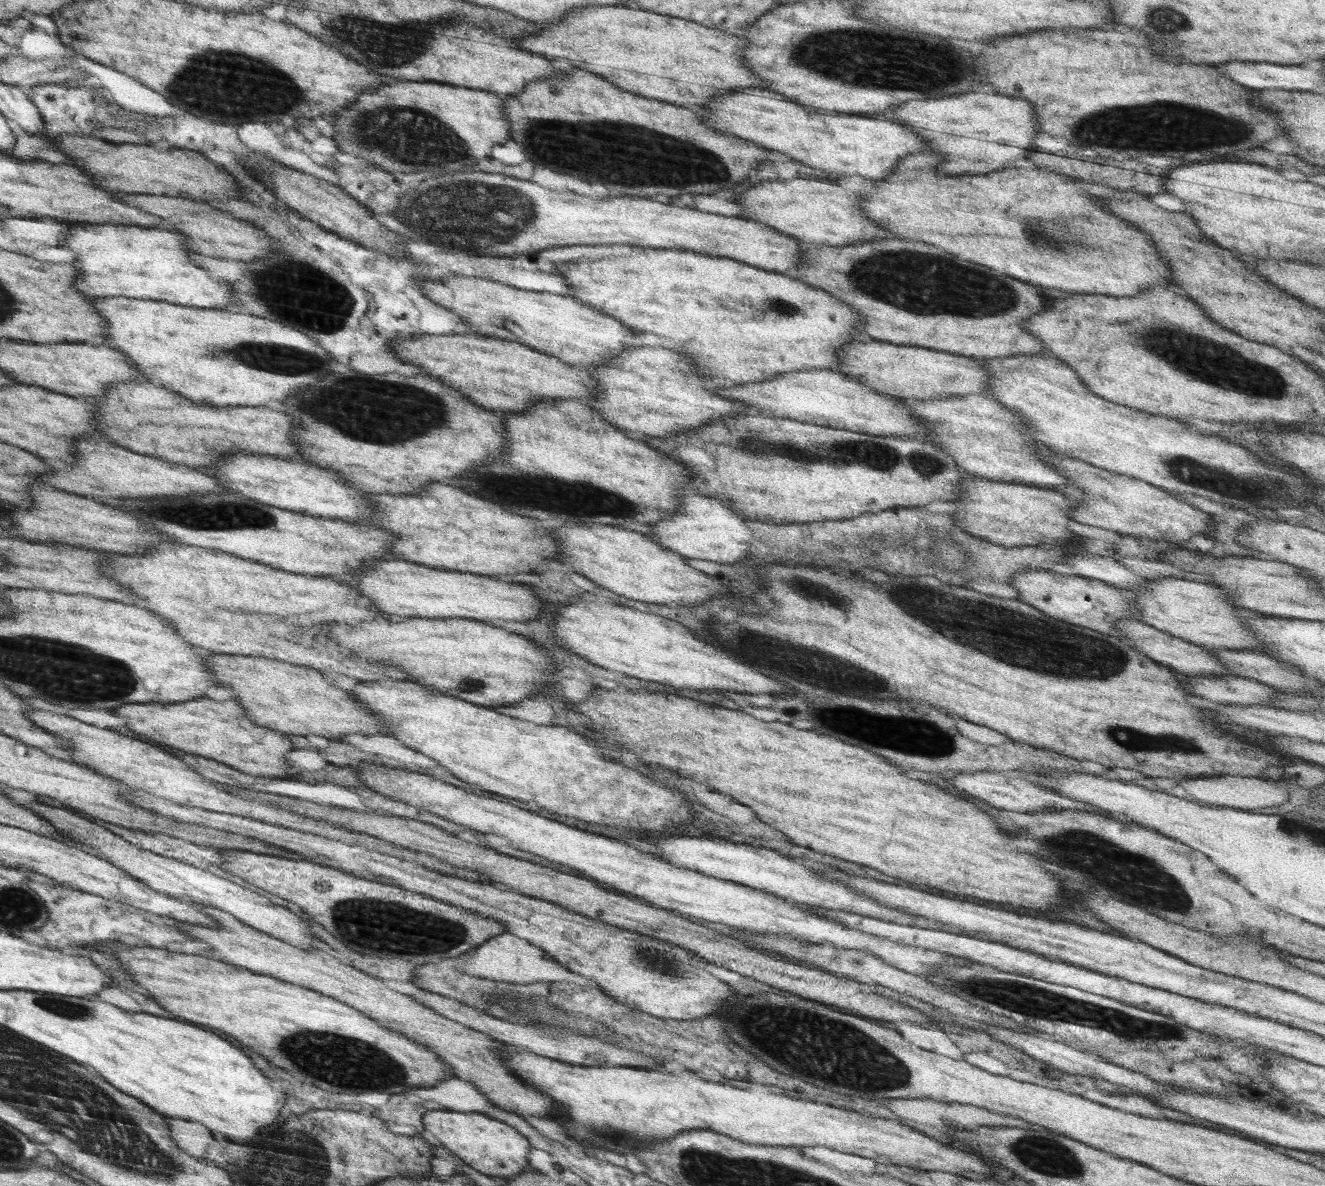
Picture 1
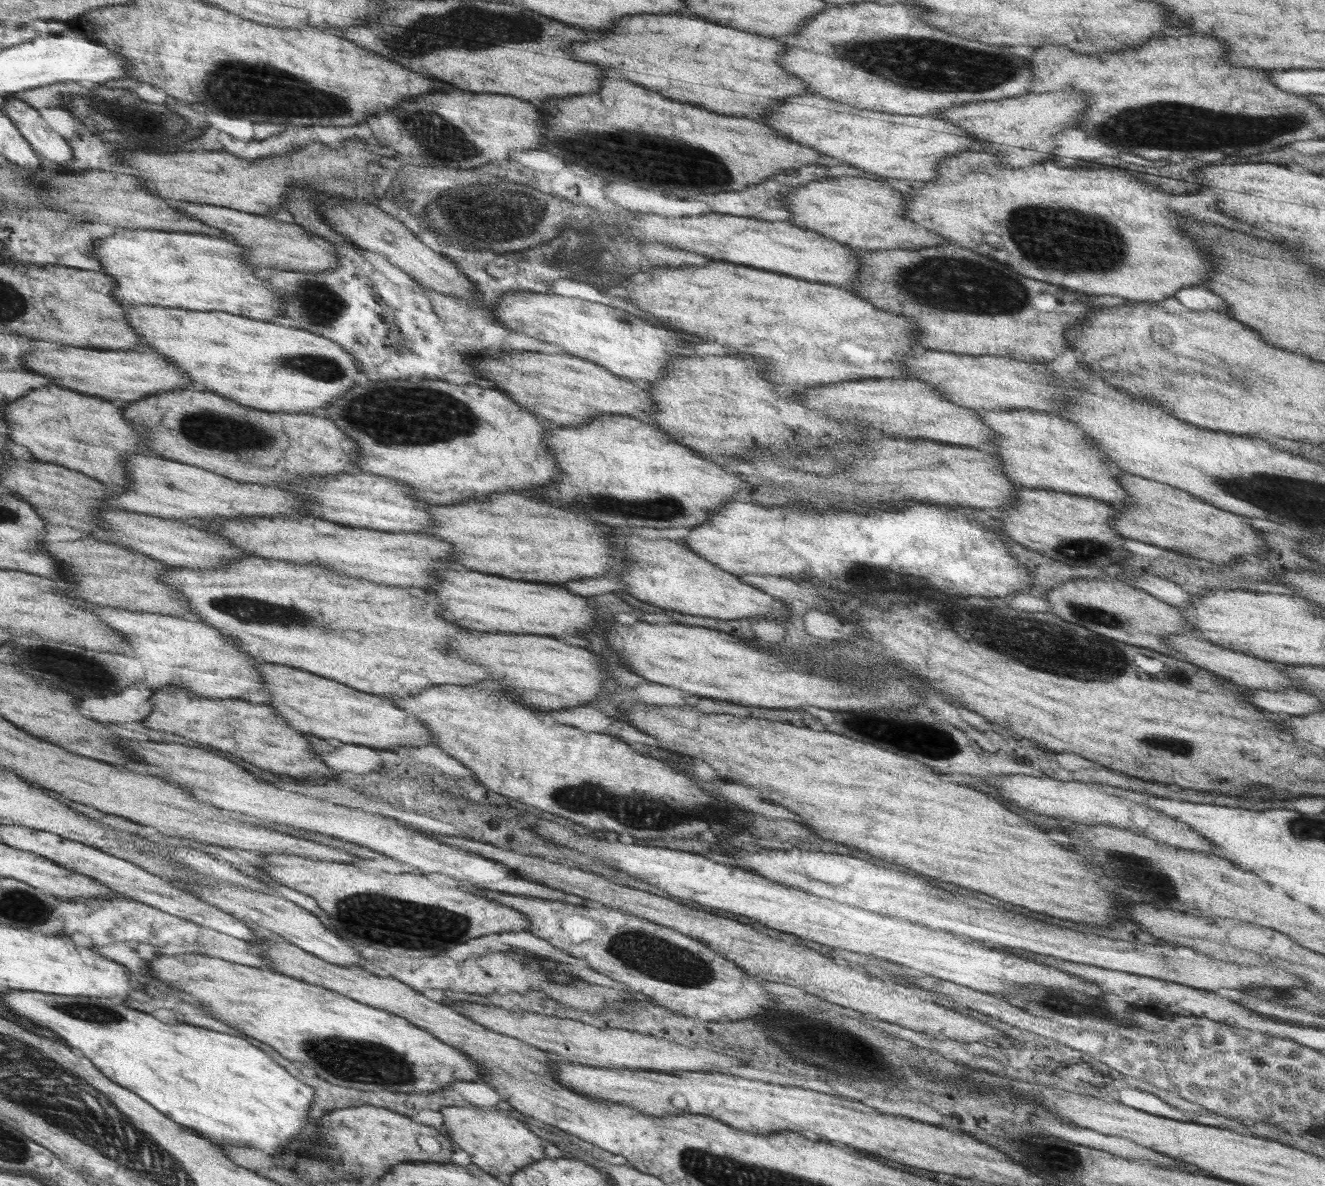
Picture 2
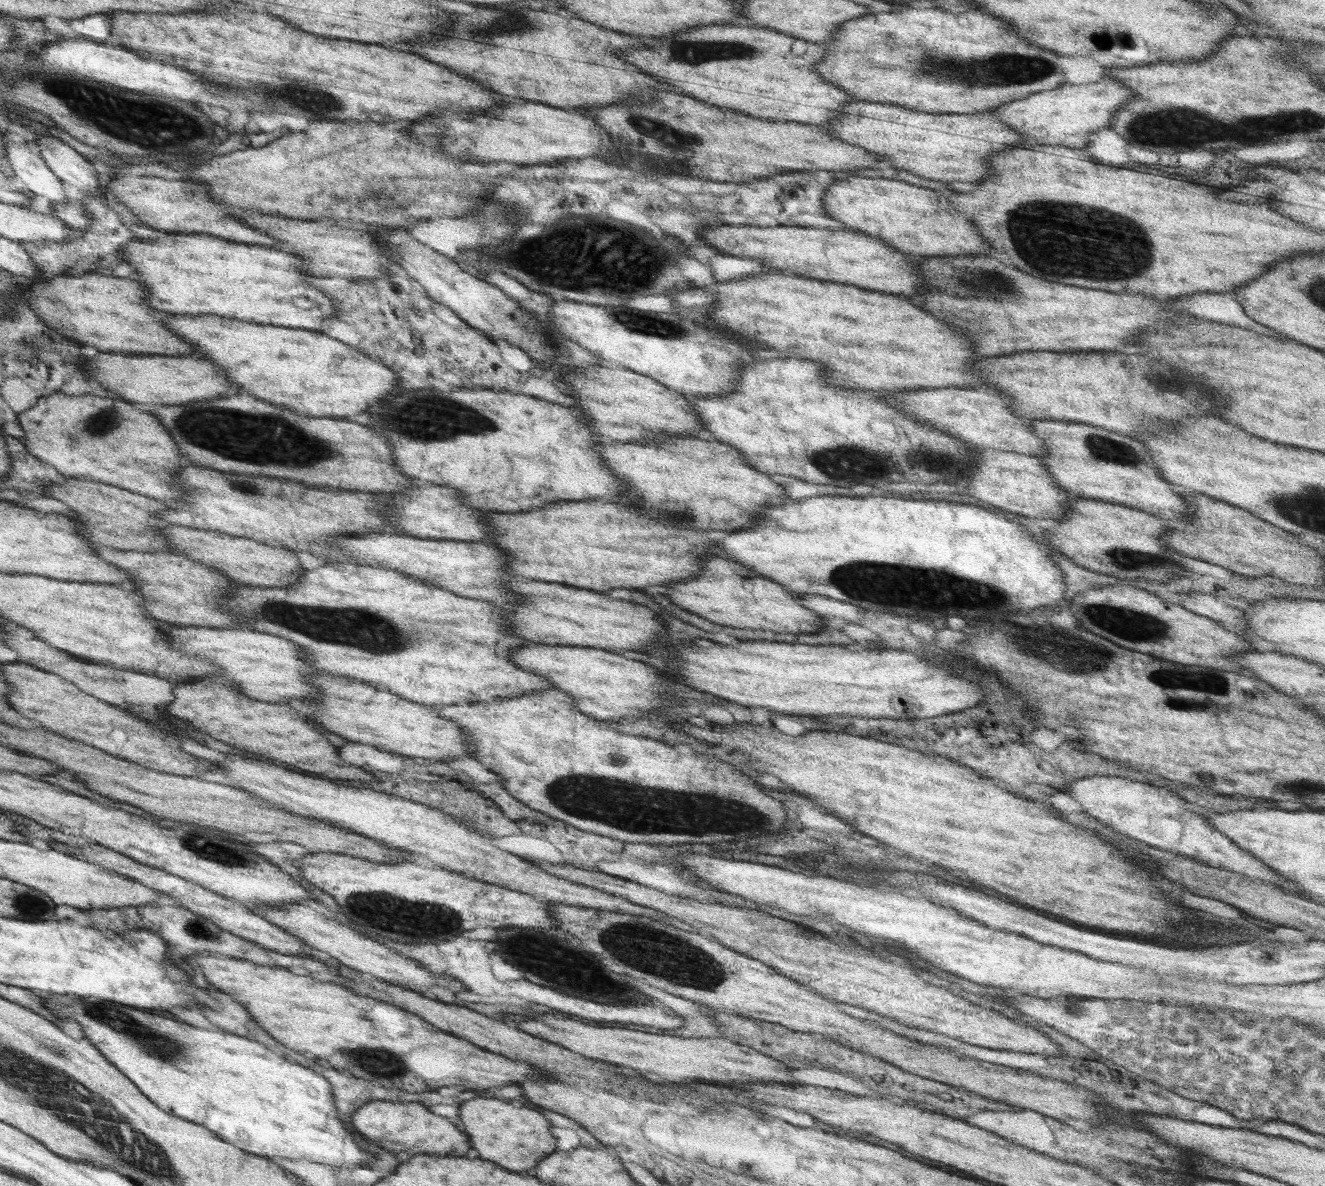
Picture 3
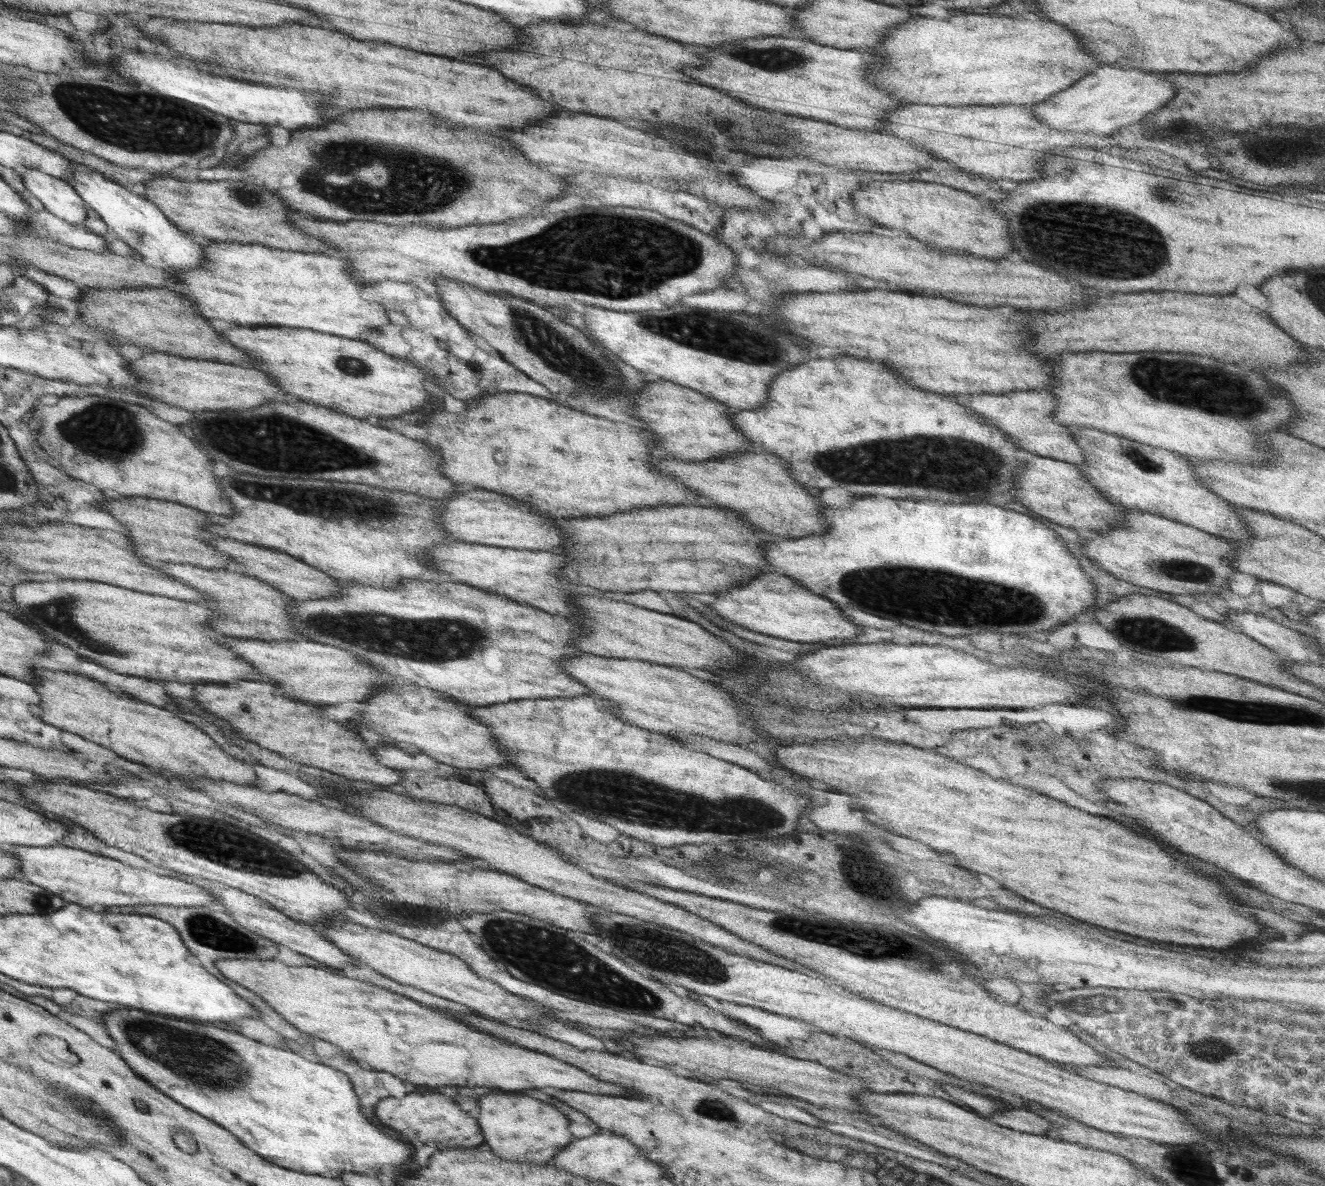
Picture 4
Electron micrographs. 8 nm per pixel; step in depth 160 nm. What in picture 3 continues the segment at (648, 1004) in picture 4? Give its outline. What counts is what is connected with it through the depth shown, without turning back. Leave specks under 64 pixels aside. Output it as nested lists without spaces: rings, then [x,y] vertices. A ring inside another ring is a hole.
[[[508,926],[495,929],[499,932],[499,936],[489,943],[490,946],[497,946],[496,952],[500,956],[512,954],[512,960],[508,962],[520,964],[520,968],[524,968],[526,976],[530,976],[534,984],[604,1004],[633,1003],[652,999],[640,993],[626,981],[630,976],[616,973],[598,955],[588,952],[558,933],[544,932],[540,927]],[[534,958],[538,958],[536,966],[528,966],[528,964],[534,964]]]

